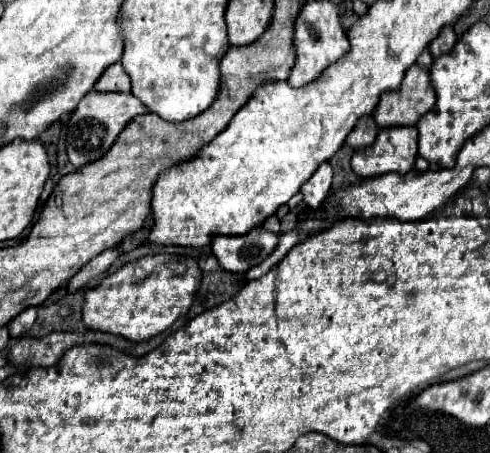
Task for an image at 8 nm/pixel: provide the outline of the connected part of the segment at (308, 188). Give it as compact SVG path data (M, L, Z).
M321 163L319 169L313 173L313 177L301 187L303 203L309 209L317 209L325 201L325 197L331 191L331 177L333 177L331 165L329 163Z

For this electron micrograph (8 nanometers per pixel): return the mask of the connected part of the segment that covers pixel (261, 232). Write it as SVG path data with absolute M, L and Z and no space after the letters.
M261 227L251 229L247 235L237 235L237 237L221 237L213 239L211 251L215 259L225 267L227 271L247 271L261 263L277 245L277 235L269 233Z

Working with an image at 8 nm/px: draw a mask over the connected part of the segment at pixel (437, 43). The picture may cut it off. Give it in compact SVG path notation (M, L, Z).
M445 27L445 29L441 31L441 35L439 35L437 39L433 39L433 43L429 43L429 51L431 51L433 59L449 53L451 47L455 45L455 41L457 41L457 37L455 37L455 33L453 33L453 27Z

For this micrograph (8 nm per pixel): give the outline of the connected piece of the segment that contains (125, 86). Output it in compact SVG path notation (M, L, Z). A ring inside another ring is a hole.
M115 63L109 67L109 71L105 71L101 75L101 79L95 83L97 91L129 91L131 89L131 81L127 77L127 73L123 71L121 63Z

